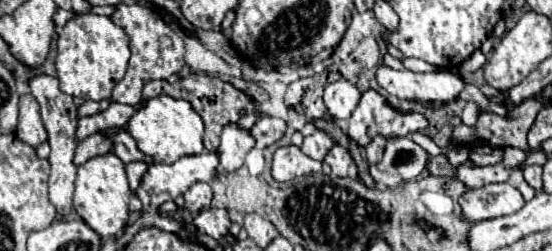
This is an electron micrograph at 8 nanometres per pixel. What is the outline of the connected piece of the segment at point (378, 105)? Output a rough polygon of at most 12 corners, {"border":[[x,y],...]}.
{"border":[[377,90],[363,92],[349,118],[349,138],[423,132],[419,112],[393,108]]}

